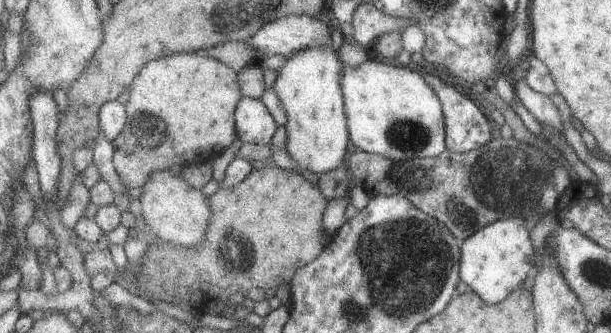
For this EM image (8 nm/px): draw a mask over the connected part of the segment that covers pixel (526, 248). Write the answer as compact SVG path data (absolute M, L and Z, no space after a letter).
M521 217L499 220L470 235L462 245L462 278L488 304L502 302L535 268L535 247Z

